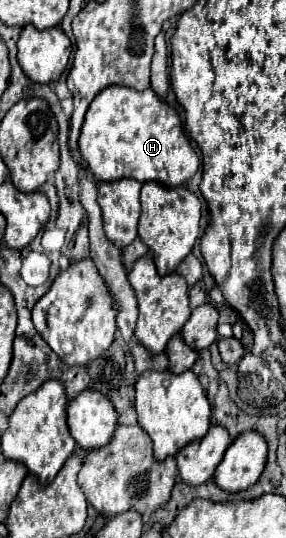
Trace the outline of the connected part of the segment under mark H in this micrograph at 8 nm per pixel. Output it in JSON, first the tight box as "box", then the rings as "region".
{"box":[79,86,199,186],"region":[[[107,86],[91,102],[79,134],[79,152],[95,180],[111,182],[133,178],[137,182],[161,182],[183,186],[197,170],[199,158],[183,134],[177,112],[151,88],[145,92],[125,86]]]}

